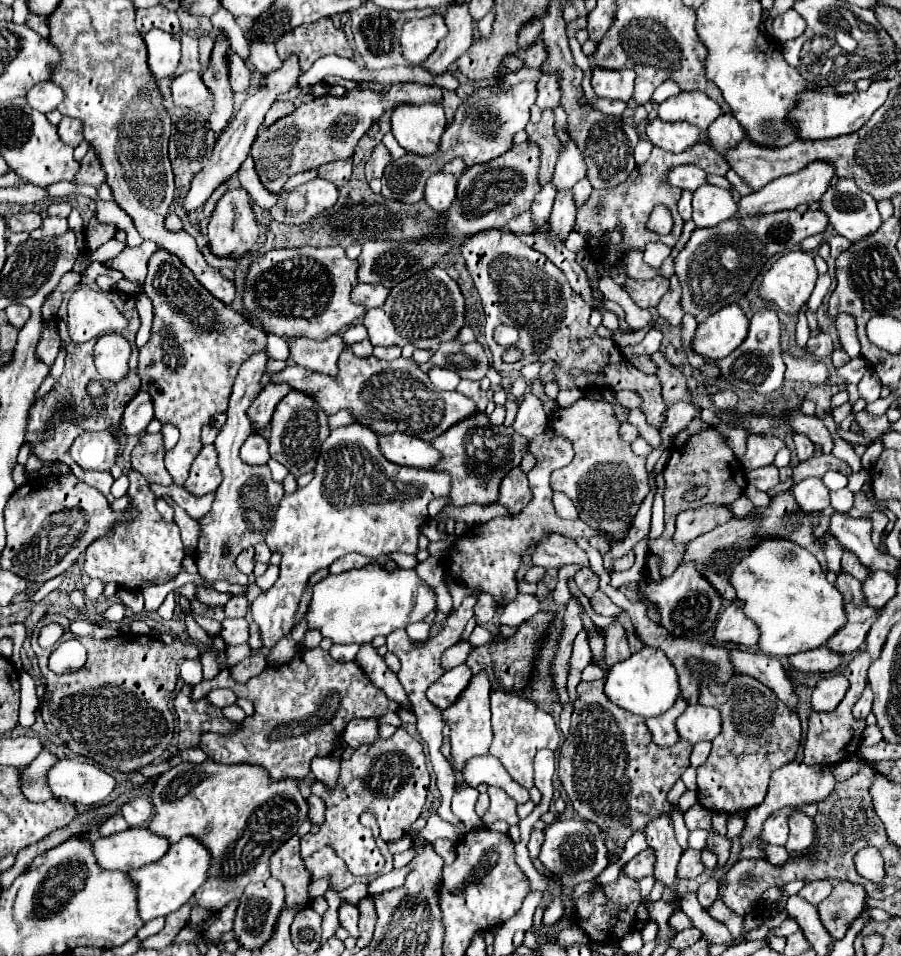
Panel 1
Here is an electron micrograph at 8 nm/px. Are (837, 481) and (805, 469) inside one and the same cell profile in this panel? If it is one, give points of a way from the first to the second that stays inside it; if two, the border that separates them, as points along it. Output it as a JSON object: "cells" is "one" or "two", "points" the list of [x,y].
{"cells":"two","points":[[822,479],[823,475],[825,475],[825,473],[828,473],[829,471],[839,471],[839,473],[842,473],[843,475],[847,476]]}

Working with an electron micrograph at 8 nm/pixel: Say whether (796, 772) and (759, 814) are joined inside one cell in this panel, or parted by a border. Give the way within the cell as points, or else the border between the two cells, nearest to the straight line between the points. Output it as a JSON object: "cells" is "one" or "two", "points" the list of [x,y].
{"cells":"one","points":[[787,793]]}

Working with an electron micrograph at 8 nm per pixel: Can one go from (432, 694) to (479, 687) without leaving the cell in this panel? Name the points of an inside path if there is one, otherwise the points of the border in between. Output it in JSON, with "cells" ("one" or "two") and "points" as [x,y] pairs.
{"cells":"two","points":[[442,710],[449,710],[449,707],[452,707],[457,702],[461,693],[469,686],[474,675]]}

